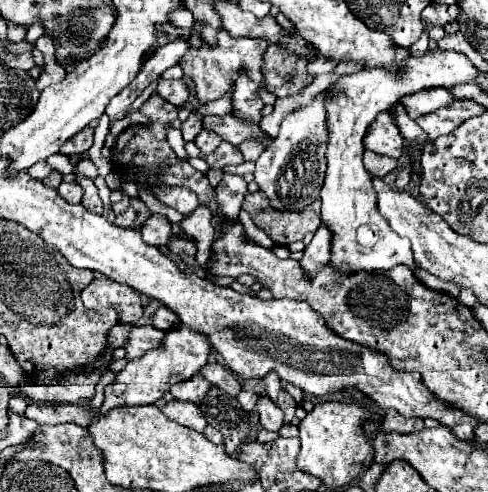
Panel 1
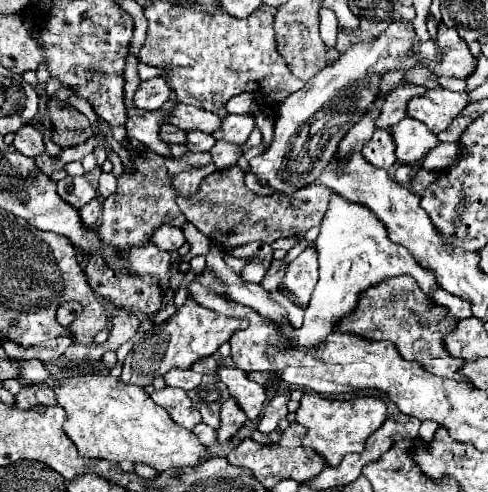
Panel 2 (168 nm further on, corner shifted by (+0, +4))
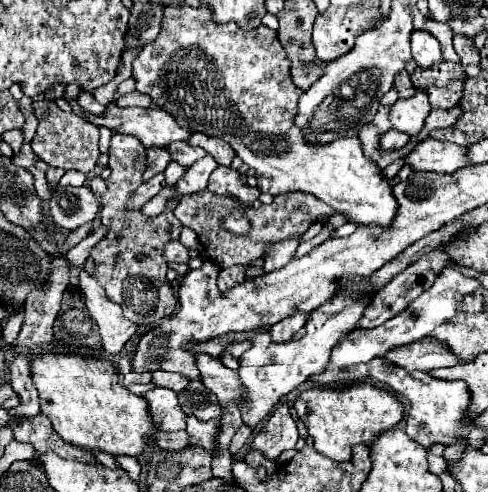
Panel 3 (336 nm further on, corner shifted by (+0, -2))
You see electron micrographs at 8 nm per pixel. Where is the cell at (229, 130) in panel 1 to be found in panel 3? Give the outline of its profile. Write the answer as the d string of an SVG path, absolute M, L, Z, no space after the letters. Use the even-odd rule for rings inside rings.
M107 106L103 116L89 116L95 126L107 126L111 132L135 136L145 148L163 148L169 142L189 138L189 130L177 126L171 114L159 108L119 108Z

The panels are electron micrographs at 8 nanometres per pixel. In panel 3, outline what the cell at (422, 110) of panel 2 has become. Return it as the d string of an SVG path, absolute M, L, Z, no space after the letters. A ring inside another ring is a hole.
M417 90L415 96L405 98L405 100L397 100L391 106L389 120L395 130L415 136L417 132L421 132L429 112L431 112L431 106L429 106L427 94L423 90Z

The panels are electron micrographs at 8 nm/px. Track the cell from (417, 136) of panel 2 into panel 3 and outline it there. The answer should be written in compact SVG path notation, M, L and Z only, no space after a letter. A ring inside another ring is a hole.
M429 136L407 156L407 164L411 164L413 170L421 170L421 172L453 174L459 168L471 164L467 154L469 148L465 146L453 142L441 142Z

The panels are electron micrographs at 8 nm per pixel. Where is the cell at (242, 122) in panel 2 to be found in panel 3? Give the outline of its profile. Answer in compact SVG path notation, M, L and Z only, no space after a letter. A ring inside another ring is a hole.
M201 132L191 134L187 142L189 142L191 146L203 148L209 156L213 156L213 158L217 160L219 166L231 166L231 160L235 158L233 148L231 148L227 142L217 140L217 138L211 138L211 136L205 136L205 134L201 134Z

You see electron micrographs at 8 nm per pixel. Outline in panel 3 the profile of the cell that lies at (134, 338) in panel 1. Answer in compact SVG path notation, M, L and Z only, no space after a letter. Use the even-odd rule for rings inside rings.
M81 270L81 274L79 274L79 288L85 294L87 312L99 326L99 332L103 338L103 348L109 354L121 352L123 346L129 342L129 338L133 334L137 334L137 326L123 316L121 306L111 302L105 296L105 290L101 288L101 284L85 270Z

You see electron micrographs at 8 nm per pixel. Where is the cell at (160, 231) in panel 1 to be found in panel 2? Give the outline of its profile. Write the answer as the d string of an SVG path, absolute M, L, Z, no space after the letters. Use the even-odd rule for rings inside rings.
M163 224L163 226L155 228L155 232L151 236L151 242L155 242L157 248L161 248L161 250L175 252L185 244L185 236L183 236L181 228L177 228L173 224Z

